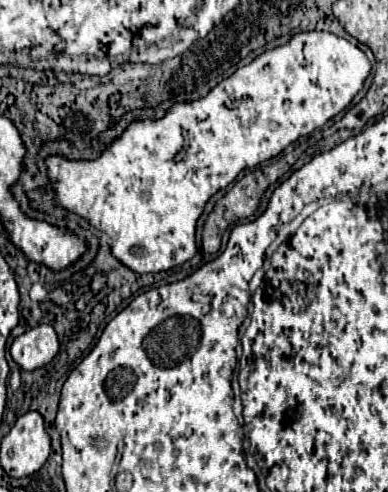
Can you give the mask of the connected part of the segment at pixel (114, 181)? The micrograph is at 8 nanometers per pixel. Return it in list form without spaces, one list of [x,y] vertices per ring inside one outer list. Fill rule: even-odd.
[[[313,30],[313,32],[299,32],[295,34],[287,44],[283,46],[277,46],[273,50],[267,50],[263,52],[261,56],[257,56],[253,62],[249,62],[247,66],[235,70],[233,76],[221,80],[207,96],[203,98],[197,98],[197,100],[191,100],[191,102],[177,102],[175,106],[171,106],[171,110],[165,112],[163,118],[159,120],[135,120],[131,122],[125,132],[121,136],[117,136],[111,144],[109,144],[109,150],[101,152],[97,158],[93,160],[71,160],[71,158],[59,158],[59,154],[53,154],[53,156],[47,156],[45,158],[45,166],[47,166],[47,178],[49,178],[49,184],[43,188],[45,192],[49,194],[55,194],[55,204],[73,212],[73,214],[79,214],[81,218],[85,218],[93,228],[105,232],[109,238],[111,238],[111,254],[123,264],[127,266],[129,270],[133,272],[163,272],[163,270],[169,270],[177,264],[183,264],[187,262],[189,258],[193,258],[197,246],[195,246],[195,224],[197,224],[197,218],[201,216],[207,200],[221,188],[225,188],[227,184],[231,184],[237,174],[245,168],[253,168],[273,156],[277,156],[279,152],[283,152],[291,142],[295,142],[299,136],[305,136],[305,134],[311,134],[315,128],[321,128],[327,120],[331,120],[333,116],[337,116],[353,98],[355,94],[363,88],[363,82],[365,78],[369,76],[369,70],[371,70],[371,64],[369,64],[369,58],[355,46],[351,44],[349,40],[345,38],[339,38],[331,32],[319,32],[319,30]]]

